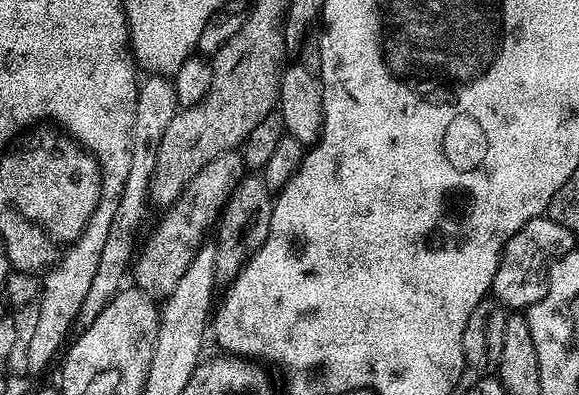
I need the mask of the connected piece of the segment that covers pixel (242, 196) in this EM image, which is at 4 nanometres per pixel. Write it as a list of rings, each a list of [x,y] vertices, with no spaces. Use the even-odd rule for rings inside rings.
[[[246,173],[243,178],[233,186],[233,192],[229,194],[229,200],[225,203],[224,210],[219,215],[215,229],[217,236],[217,264],[215,273],[217,282],[228,285],[234,277],[241,272],[250,255],[253,254],[260,240],[267,237],[271,229],[271,213],[273,212],[274,192],[265,180],[264,174]]]

